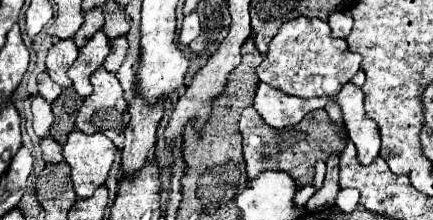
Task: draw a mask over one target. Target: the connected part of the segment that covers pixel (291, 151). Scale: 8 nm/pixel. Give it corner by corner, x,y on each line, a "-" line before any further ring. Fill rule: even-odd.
247,107
241,113
239,129
243,135
243,157
245,157
249,179
257,177
265,169
279,169
289,173
295,179
295,183
303,187
309,181
313,181
315,163
319,159
327,161
331,153
345,149
345,135
337,131
337,127
329,121
323,109
305,115
297,125
289,125
285,129
273,129
265,125
261,115
253,107

